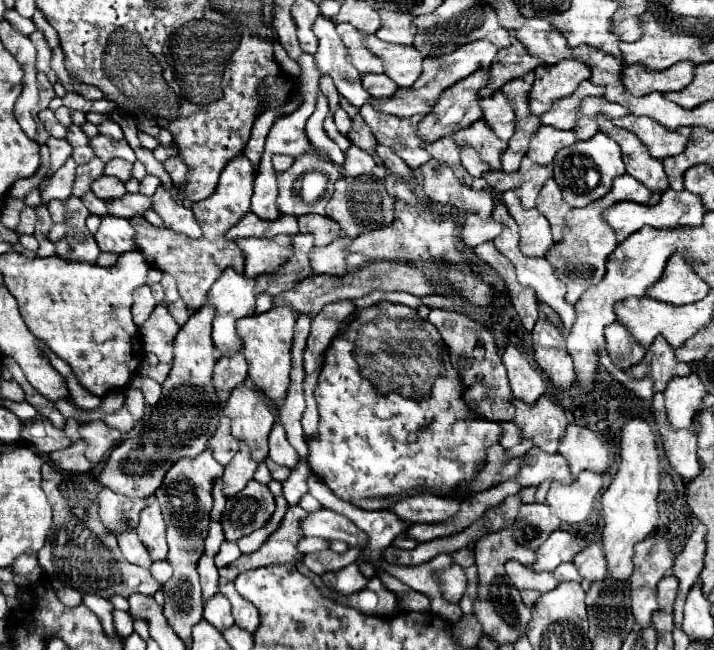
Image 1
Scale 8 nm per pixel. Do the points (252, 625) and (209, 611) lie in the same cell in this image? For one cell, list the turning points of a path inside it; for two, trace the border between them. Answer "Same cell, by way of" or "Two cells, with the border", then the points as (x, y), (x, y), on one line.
Two cells, with the border (219, 593), (221, 593), (221, 595), (224, 595), (230, 601), (231, 612), (235, 625)

